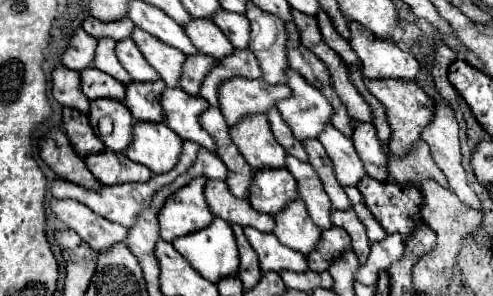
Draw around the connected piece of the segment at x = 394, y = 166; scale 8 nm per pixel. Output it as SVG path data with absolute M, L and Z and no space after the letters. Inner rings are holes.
M424 140L416 142L416 146L412 148L412 152L404 154L404 156L394 156L388 150L388 144L384 142L384 150L388 154L388 174L398 182L398 184L406 184L412 182L414 186L418 186L420 180L424 178L432 178L438 184L448 188L446 176L442 174L442 170L434 164L428 144Z

